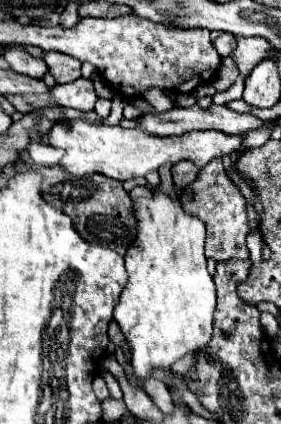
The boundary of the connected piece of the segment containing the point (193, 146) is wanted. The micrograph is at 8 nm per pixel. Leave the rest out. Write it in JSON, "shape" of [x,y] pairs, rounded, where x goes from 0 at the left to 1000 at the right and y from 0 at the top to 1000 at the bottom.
{"shape":[[[246,283],[246,307],[217,292],[196,292],[196,302],[153,325],[167,340],[231,349],[231,368],[217,373],[217,392],[253,410],[374,410],[409,425],[466,425],[488,415],[523,415],[530,406],[559,406],[580,387],[630,387],[644,377],[673,377],[694,392],[722,396],[765,373],[815,368],[829,358],[858,354],[872,316],[801,316],[779,307],[701,307],[651,321],[530,321],[509,307],[452,307],[431,297],[381,297],[381,292],[338,292],[310,283]]]}

